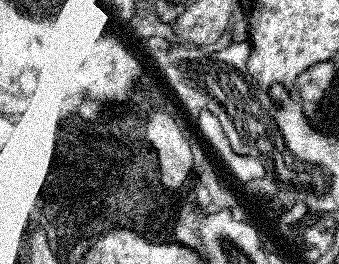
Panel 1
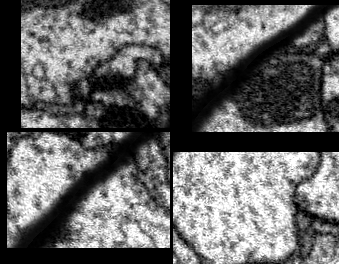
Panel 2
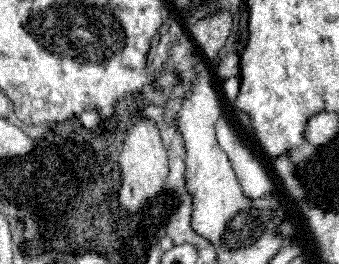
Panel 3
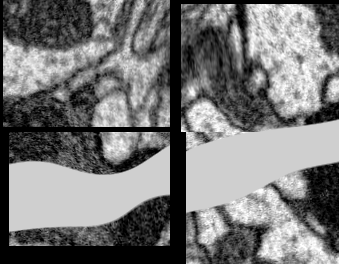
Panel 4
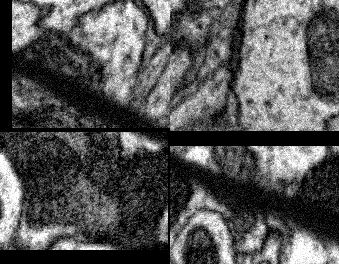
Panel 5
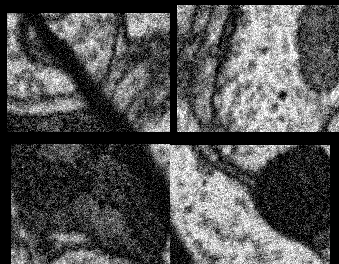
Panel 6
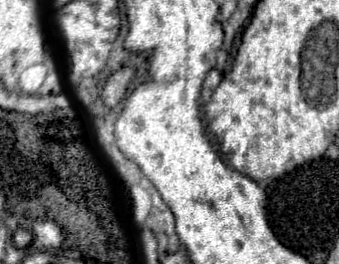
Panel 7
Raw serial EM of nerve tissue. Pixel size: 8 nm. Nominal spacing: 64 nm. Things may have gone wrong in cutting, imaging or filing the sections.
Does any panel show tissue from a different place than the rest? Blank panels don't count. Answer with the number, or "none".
2

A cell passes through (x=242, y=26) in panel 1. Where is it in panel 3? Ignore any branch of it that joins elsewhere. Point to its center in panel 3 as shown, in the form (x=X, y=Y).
(x=231, y=67)

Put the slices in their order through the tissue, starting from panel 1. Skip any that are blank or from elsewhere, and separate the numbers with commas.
1, 3, 4, 5, 6, 7

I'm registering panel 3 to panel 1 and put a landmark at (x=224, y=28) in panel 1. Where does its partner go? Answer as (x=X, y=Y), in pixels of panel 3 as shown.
(x=223, y=52)

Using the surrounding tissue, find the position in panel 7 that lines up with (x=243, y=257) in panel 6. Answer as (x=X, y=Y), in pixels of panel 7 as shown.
(x=243, y=261)

